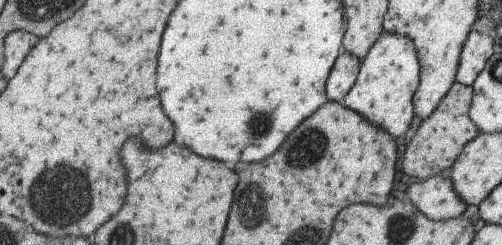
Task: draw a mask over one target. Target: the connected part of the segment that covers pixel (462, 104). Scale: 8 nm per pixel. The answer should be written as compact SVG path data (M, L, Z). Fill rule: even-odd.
M454 81L438 106L429 117L421 121L420 126L412 135L412 139L408 141L404 151L404 161L402 161L404 174L409 178L414 177L415 181L418 181L446 173L450 169L456 157L462 152L464 145L479 135L467 115L470 103L471 87Z

